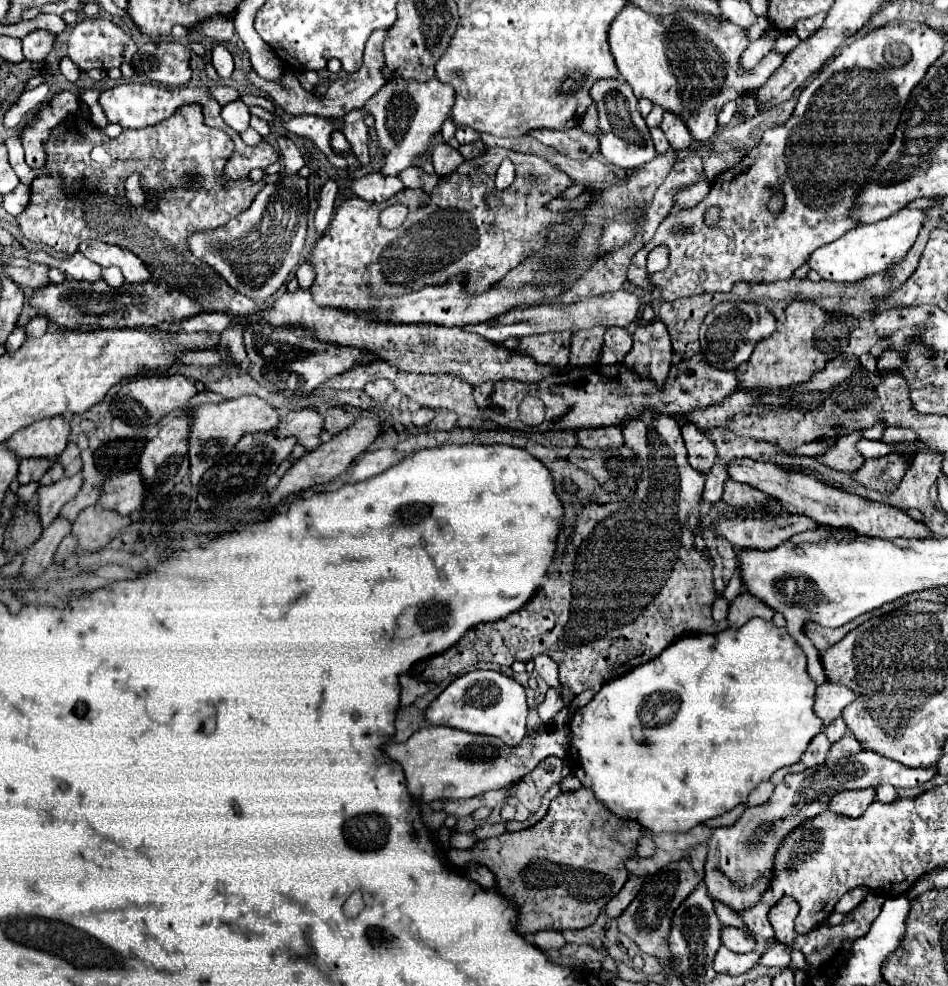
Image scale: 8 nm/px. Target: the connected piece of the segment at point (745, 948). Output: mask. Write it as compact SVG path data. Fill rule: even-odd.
M730 926L722 930L722 944L730 948L732 952L740 952L740 954L752 952L756 948L756 942L750 934L746 934L740 928L730 928Z

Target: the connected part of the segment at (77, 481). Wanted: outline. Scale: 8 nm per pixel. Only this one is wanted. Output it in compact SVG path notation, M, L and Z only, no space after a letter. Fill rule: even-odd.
M76 474L72 478L60 478L56 484L38 488L38 516L42 528L48 528L52 520L58 516L60 508L70 502L82 486L82 476Z

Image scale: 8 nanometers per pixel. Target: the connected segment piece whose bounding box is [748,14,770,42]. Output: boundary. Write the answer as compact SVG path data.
M761 15L754 26L751 26L748 31L748 37L750 42L755 41L763 34L763 32L768 28L770 22L768 22L767 15Z

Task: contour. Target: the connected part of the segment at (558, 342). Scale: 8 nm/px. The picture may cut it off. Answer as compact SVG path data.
M546 332L520 340L520 352L532 356L540 364L566 368L570 356L570 332Z

